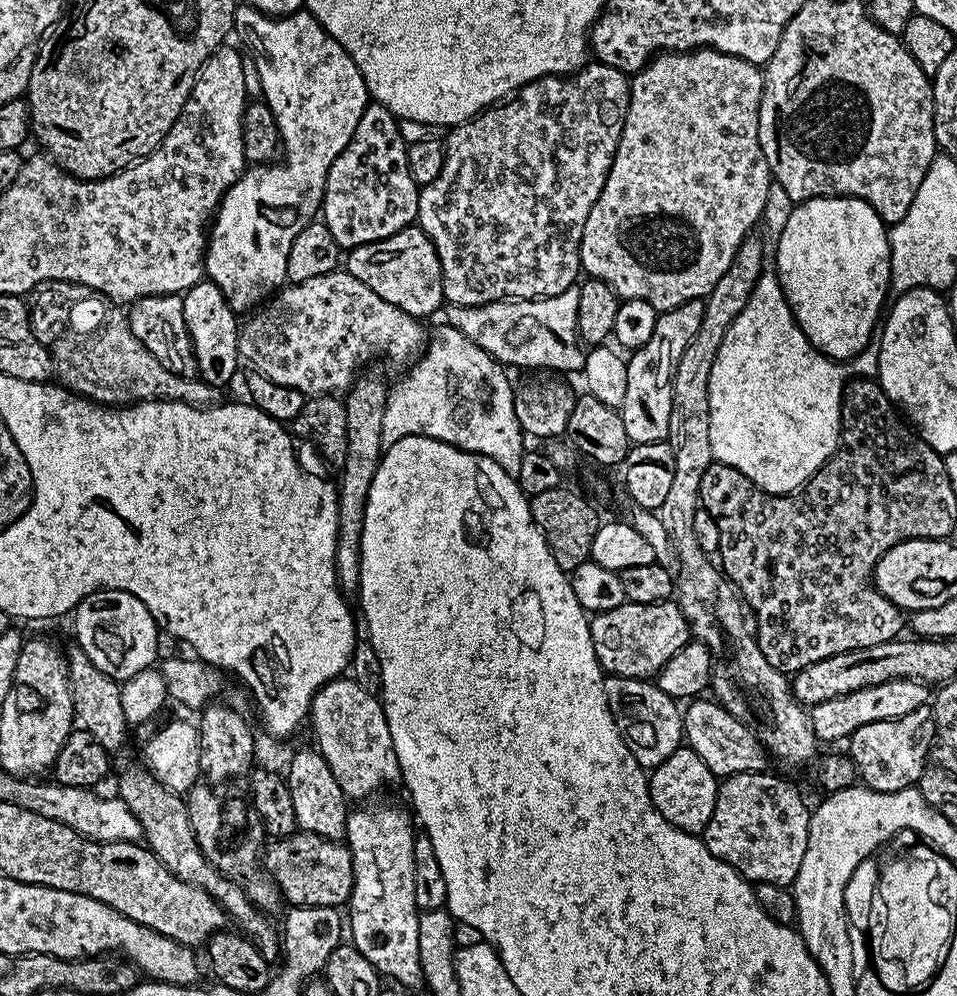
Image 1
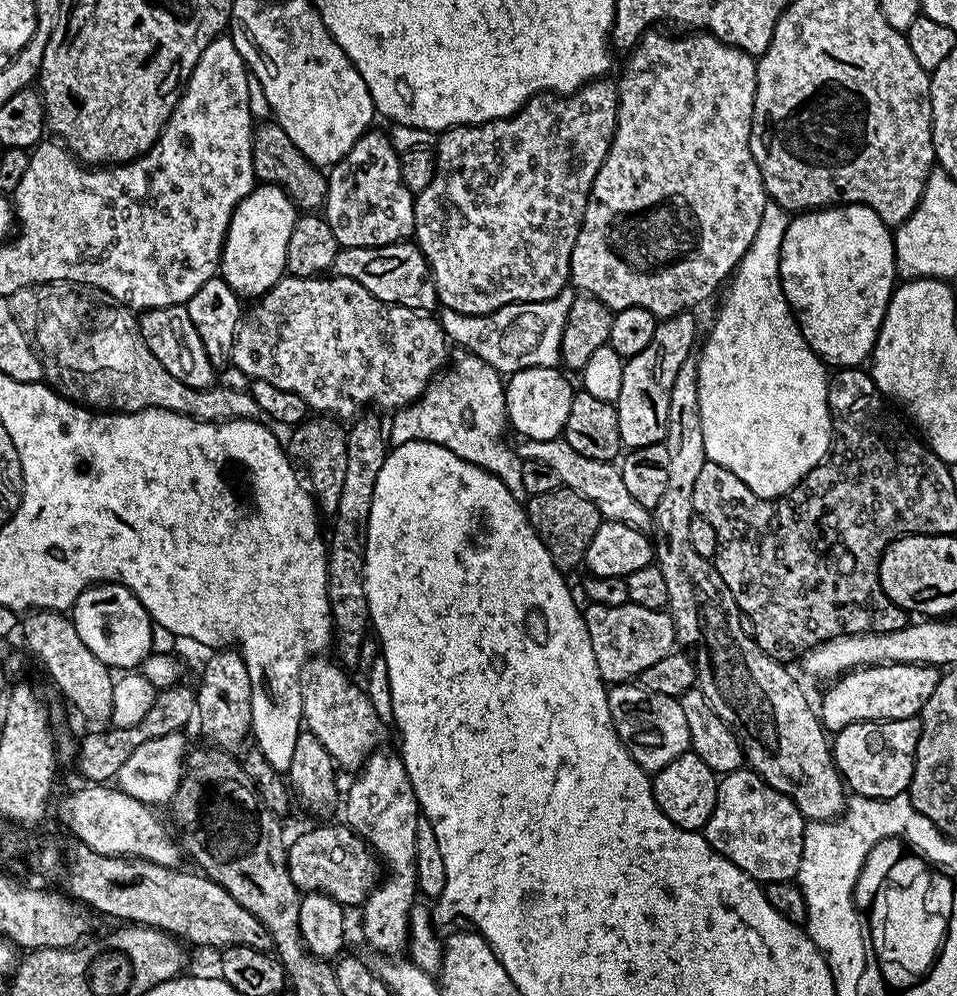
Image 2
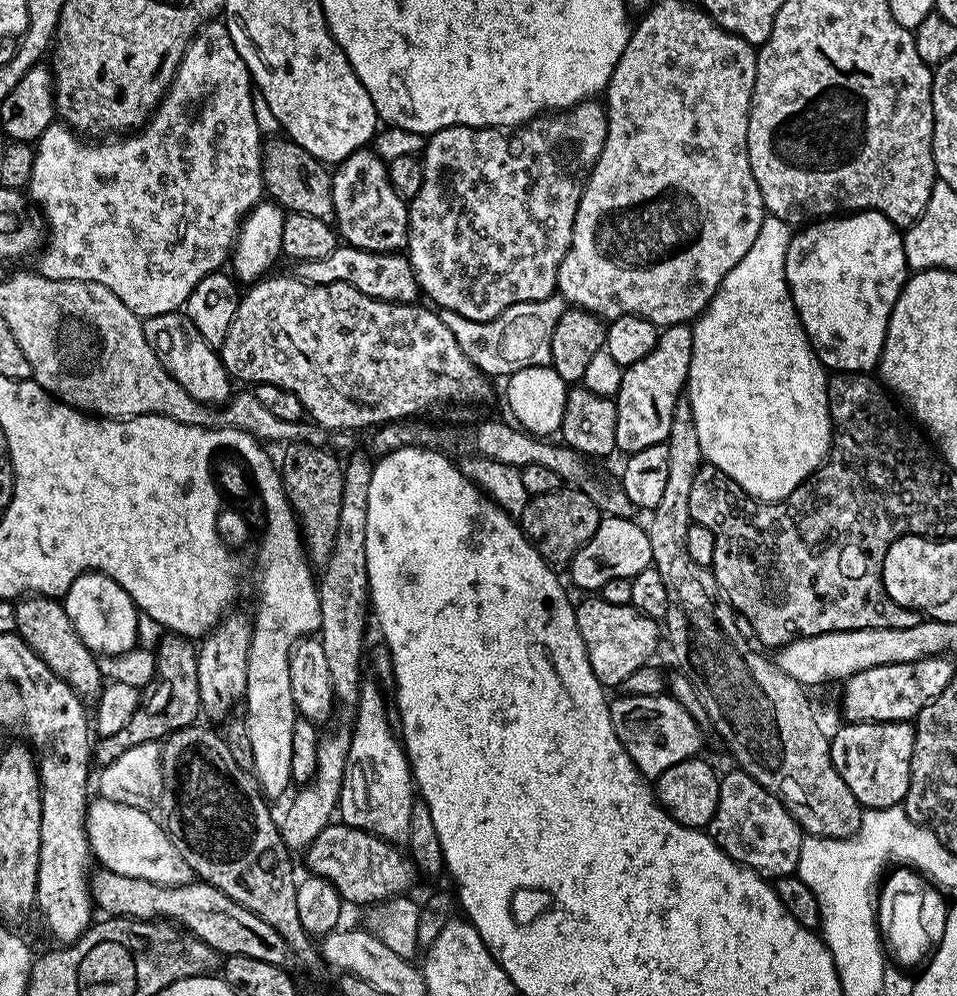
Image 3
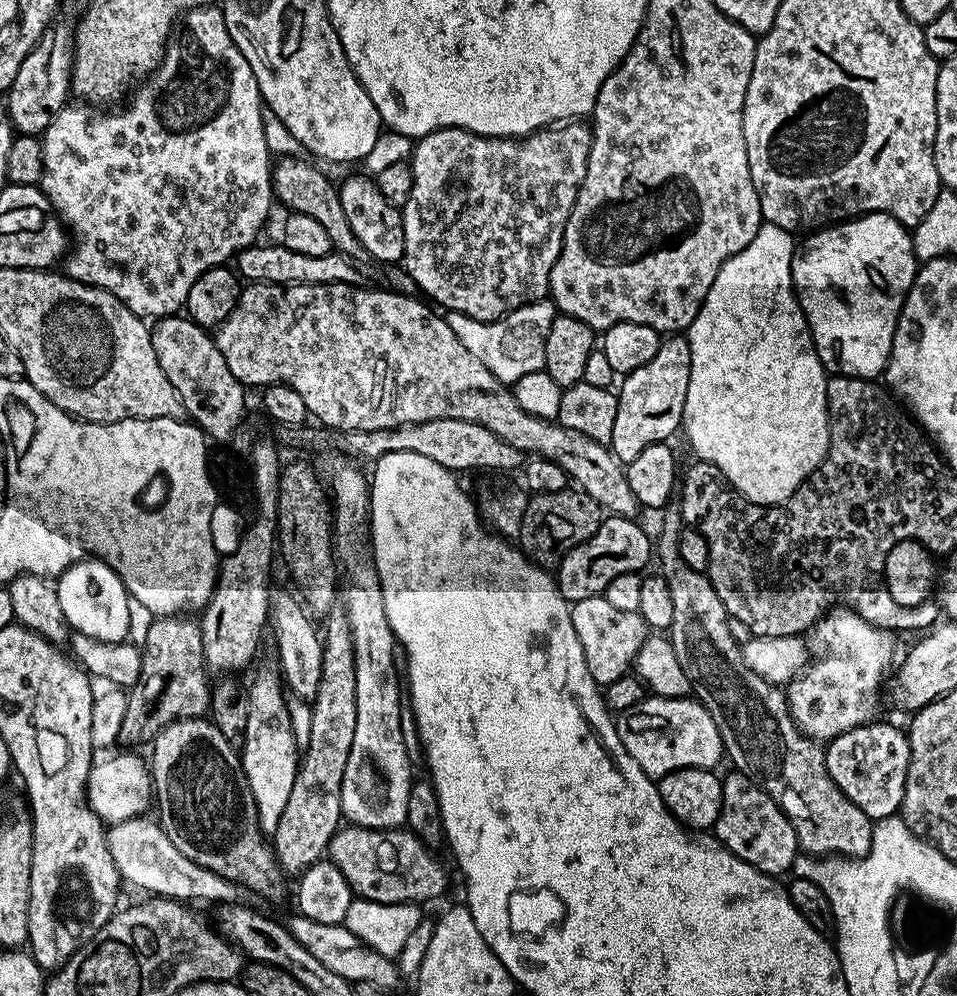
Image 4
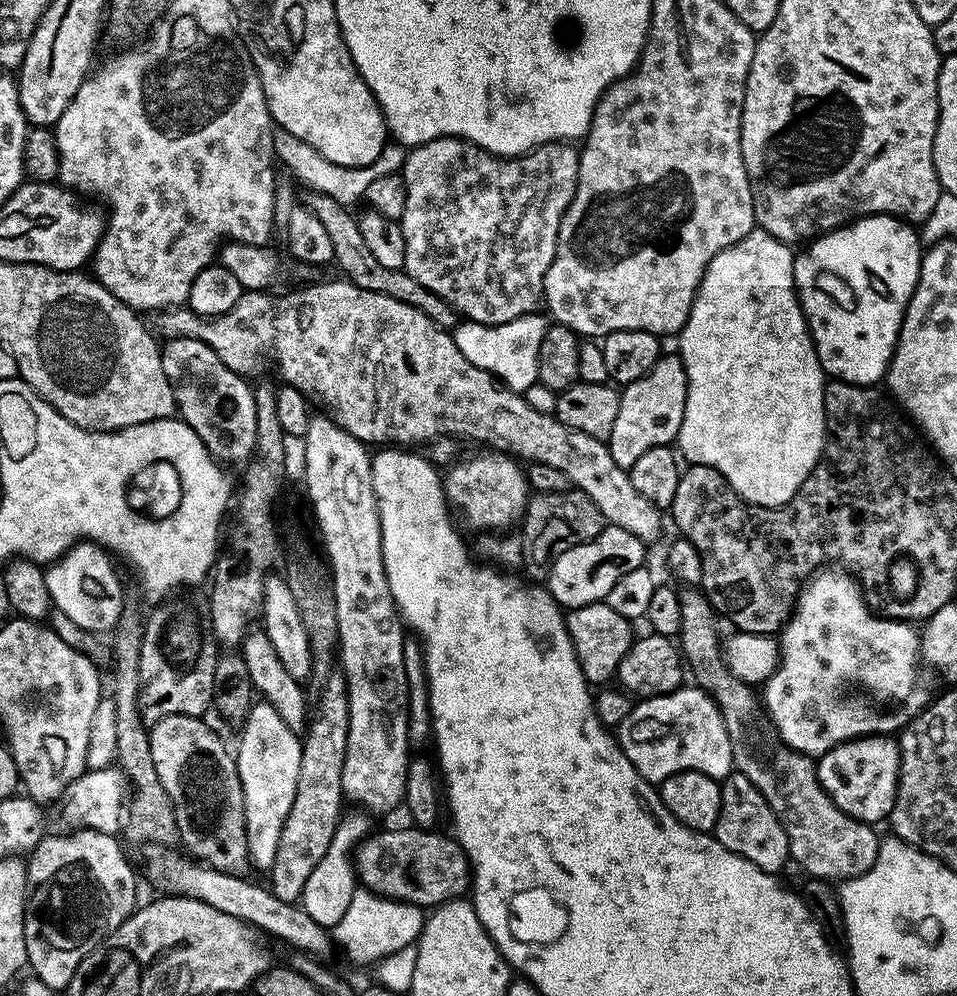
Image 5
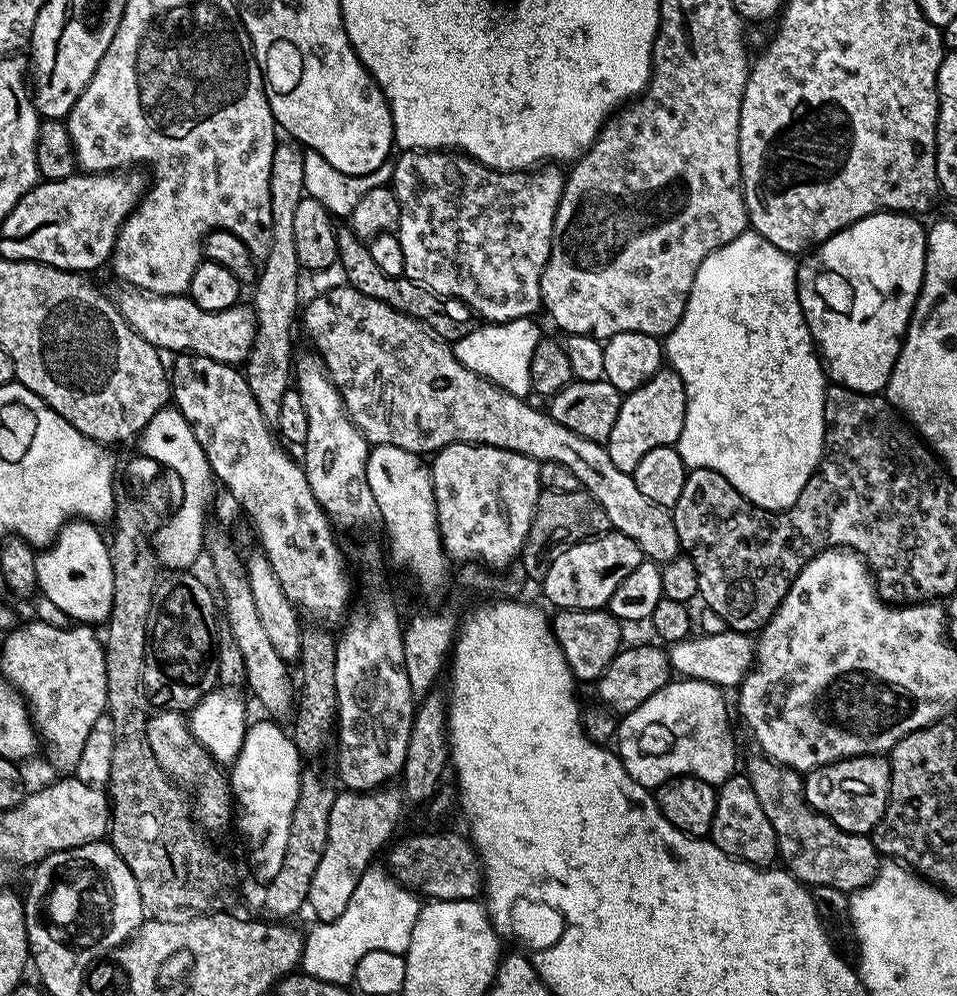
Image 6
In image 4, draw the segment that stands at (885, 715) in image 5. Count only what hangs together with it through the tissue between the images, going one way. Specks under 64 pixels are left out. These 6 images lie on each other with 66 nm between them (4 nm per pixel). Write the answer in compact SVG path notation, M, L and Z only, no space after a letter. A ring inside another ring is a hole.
M843 606L833 607L827 615L817 620L816 627L811 629L811 636L811 651L815 655L817 652L820 657L817 660L815 657L804 671L787 685L786 695L788 708L792 712L792 721L801 733L809 736L811 740L827 742L835 736L841 736L842 733L850 731L851 728L871 724L877 719L876 707L879 706L880 700L876 697L876 687L879 686L880 679L884 675L887 677L893 667L892 655L896 652L897 637L887 632L885 628L875 628L852 609Z

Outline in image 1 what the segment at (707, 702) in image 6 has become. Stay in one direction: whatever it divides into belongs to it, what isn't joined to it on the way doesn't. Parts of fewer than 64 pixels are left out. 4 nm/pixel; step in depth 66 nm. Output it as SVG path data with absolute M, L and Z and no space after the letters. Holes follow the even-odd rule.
M608 674L604 677L604 697L620 736L641 768L651 770L658 767L663 760L670 758L670 754L674 754L676 748L681 747L684 740L681 709L677 701L657 688L655 683Z

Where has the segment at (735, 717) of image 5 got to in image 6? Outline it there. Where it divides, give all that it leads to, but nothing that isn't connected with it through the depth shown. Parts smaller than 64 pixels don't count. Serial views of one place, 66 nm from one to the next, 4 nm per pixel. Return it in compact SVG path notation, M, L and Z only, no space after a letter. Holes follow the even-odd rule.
M763 754L748 764L746 775L758 802L762 802L762 814L770 818L774 826L776 850L783 867L805 886L834 886L849 894L860 891L876 877L882 863L876 845L867 835L844 832L829 816L814 811L804 797L804 781L801 773L793 768L768 759Z

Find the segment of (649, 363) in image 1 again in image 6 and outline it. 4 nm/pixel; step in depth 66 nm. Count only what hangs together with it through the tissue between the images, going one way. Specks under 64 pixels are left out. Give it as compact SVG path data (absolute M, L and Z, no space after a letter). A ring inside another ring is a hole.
M668 366L661 367L660 371L654 373L647 382L638 386L638 390L627 393L621 399L614 430L610 430L610 438L606 442L610 462L614 462L614 466L618 466L618 470L632 473L638 466L638 462L642 462L642 458L646 458L646 454L650 454L650 450L675 446L682 434L687 401L682 378Z

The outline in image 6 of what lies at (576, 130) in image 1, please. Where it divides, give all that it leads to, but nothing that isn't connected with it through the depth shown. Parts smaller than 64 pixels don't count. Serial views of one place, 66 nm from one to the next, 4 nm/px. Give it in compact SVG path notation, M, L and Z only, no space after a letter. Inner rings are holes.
M404 150L395 157L393 176L390 187L396 193L400 203L400 222L398 235L402 242L402 258L404 259L404 275L410 280L421 284L432 292L449 300L461 300L466 307L471 308L481 321L493 324L505 324L511 320L527 320L535 317L542 308L540 298L540 279L544 273L546 262L552 249L552 231L554 218L558 214L558 202L564 193L565 173L559 172L556 166L540 166L535 170L522 172L500 172L496 168L488 168L479 164L471 156L465 156L455 150Z

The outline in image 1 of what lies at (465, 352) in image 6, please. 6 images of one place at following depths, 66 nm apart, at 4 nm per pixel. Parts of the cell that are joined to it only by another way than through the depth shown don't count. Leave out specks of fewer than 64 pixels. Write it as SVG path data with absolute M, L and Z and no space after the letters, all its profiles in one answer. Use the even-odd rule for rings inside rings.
M573 286L556 296L539 300L495 300L477 308L452 306L447 309L446 324L456 327L504 366L513 364L516 368L548 368L577 373L583 369L585 357L578 348L579 297L579 289Z

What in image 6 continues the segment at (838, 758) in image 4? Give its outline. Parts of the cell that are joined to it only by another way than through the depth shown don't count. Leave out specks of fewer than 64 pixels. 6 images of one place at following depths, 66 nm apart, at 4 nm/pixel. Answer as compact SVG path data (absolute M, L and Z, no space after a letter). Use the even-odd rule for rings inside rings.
M883 755L845 756L812 769L803 777L804 797L808 805L823 816L829 816L844 832L868 834L884 817L890 794L891 763Z

